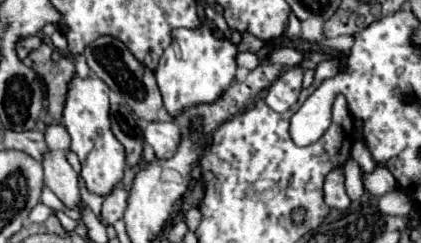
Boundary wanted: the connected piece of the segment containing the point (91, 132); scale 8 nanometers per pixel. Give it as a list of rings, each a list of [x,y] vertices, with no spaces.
[[[89,74],[87,78],[71,78],[63,108],[63,126],[71,136],[71,150],[79,156],[81,178],[85,180],[87,190],[97,196],[107,196],[123,178],[125,148],[111,132],[109,86],[101,78],[93,74]]]

